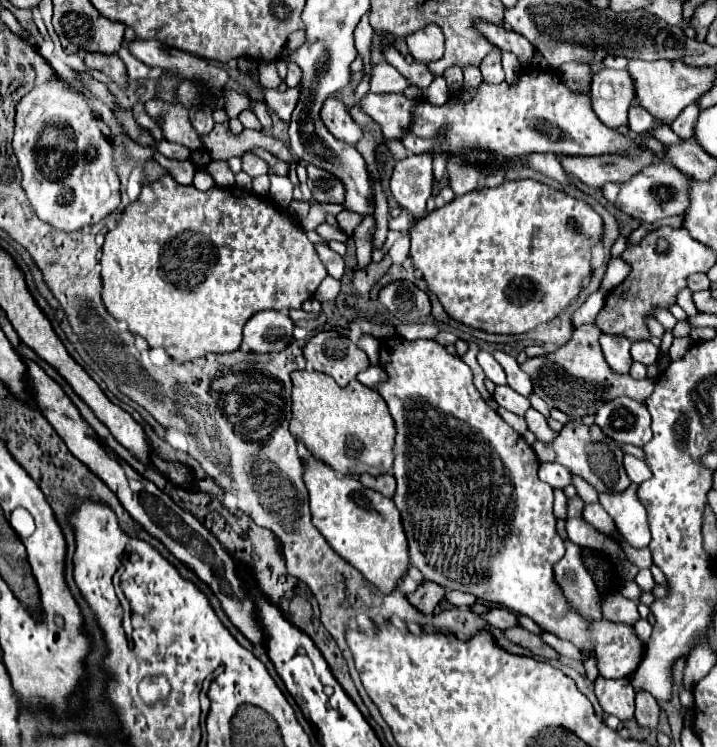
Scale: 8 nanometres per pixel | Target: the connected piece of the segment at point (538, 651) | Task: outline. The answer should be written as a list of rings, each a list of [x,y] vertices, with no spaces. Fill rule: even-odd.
[[[515,626],[511,630],[503,630],[503,634],[505,634],[505,638],[509,642],[513,642],[513,644],[525,648],[525,650],[529,650],[535,656],[541,656],[541,658],[547,658],[547,660],[559,658],[559,654],[553,648],[549,648],[537,634],[531,634],[531,632],[523,630],[521,626]]]

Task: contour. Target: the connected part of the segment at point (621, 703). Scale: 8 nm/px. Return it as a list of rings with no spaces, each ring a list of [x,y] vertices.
[[[599,676],[595,680],[595,694],[597,694],[597,700],[605,714],[613,714],[613,716],[621,718],[623,722],[633,718],[635,690],[627,678],[607,680],[607,678]]]

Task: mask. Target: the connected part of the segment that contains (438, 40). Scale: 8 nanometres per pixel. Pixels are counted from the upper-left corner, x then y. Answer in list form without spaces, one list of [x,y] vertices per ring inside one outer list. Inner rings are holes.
[[[431,24],[425,26],[421,30],[417,30],[415,34],[407,36],[407,46],[409,46],[409,54],[415,58],[415,62],[435,62],[439,58],[443,58],[443,32],[439,30],[439,26]]]

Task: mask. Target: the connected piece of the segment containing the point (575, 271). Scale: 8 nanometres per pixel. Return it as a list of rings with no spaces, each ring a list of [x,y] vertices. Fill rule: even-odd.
[[[513,180],[513,182],[503,182],[495,188],[483,188],[483,190],[467,192],[463,196],[455,196],[449,204],[419,218],[409,236],[411,236],[411,260],[413,260],[415,268],[421,270],[423,280],[427,282],[429,290],[439,298],[445,312],[453,320],[463,322],[463,324],[483,330],[483,332],[491,332],[491,334],[521,334],[521,332],[533,330],[539,324],[553,320],[579,296],[583,280],[591,276],[591,264],[589,264],[591,262],[591,246],[599,244],[601,234],[603,234],[601,216],[583,200],[571,198],[571,196],[557,192],[557,190],[553,190],[541,182],[535,182],[535,180]]]

